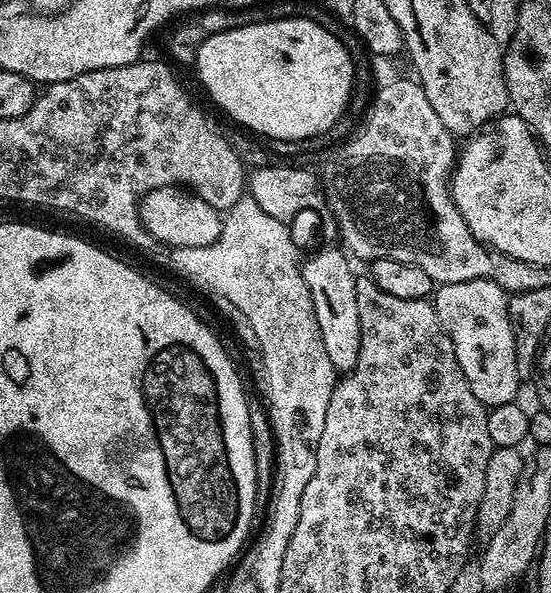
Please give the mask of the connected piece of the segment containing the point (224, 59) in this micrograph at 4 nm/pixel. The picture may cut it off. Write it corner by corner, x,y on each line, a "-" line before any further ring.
279,18
277,21
255,22
253,25
239,26
221,32
213,31
209,35
210,37
201,46
197,45
195,49
197,77
201,80
202,87
209,92
210,99
223,112
229,113
230,119
238,121
243,128
250,129
253,133
262,133
265,139
297,141
327,132
328,128
345,114
349,106
349,97
353,93
352,60
344,49
343,43
335,35
331,35
330,31
325,31
319,24
309,21
307,18

